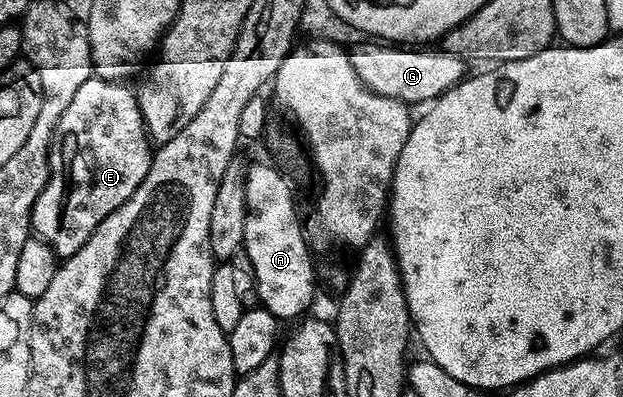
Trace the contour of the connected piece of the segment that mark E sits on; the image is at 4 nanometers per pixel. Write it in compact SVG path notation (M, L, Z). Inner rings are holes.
M97 77L84 81L54 130L54 140L50 143L50 176L30 214L33 234L46 243L55 256L74 255L92 237L104 217L136 193L140 181L144 181L148 173L151 158L152 140L146 133L137 94L118 81Z

